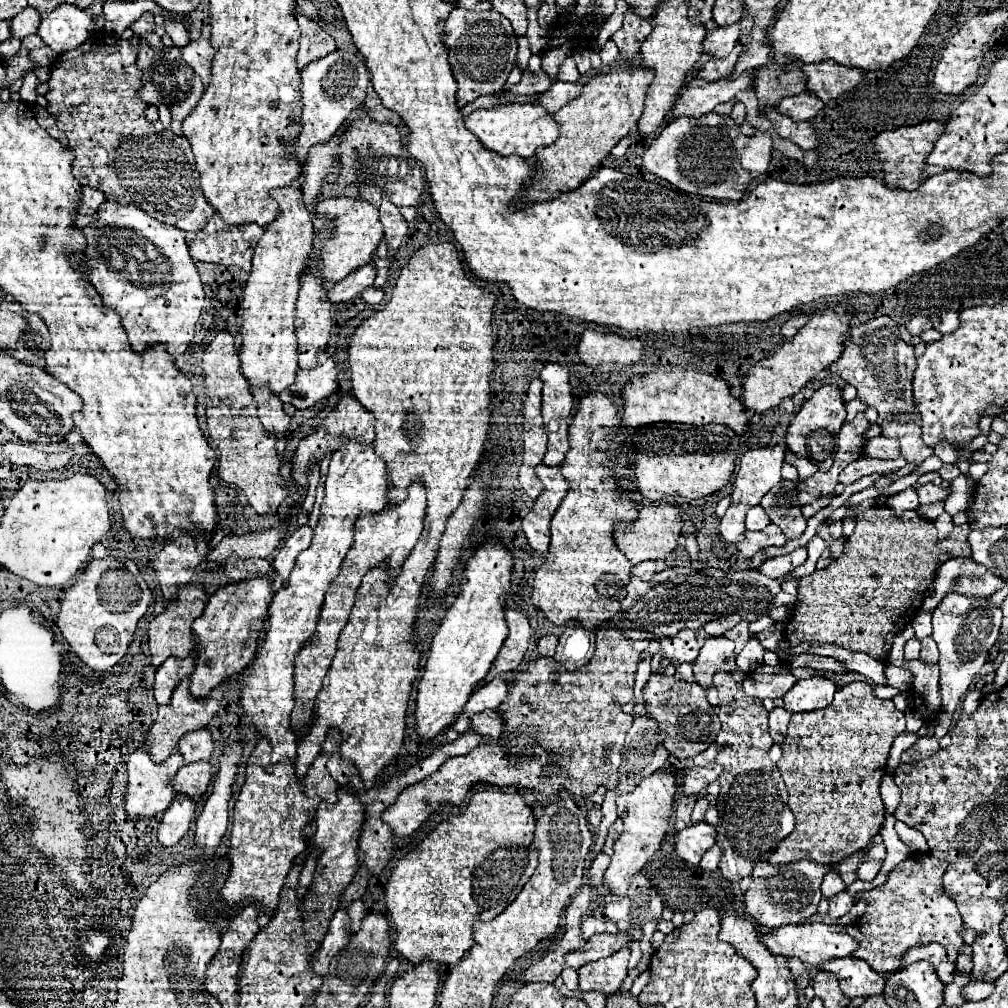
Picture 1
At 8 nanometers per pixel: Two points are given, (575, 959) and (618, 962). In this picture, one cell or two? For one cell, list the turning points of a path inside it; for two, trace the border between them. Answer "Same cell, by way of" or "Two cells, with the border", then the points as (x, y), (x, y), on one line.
Two cells, with the border (577, 971), (584, 964), (589, 964), (590, 962), (607, 958), (608, 956), (614, 954), (614, 952), (620, 951), (620, 948), (627, 947)

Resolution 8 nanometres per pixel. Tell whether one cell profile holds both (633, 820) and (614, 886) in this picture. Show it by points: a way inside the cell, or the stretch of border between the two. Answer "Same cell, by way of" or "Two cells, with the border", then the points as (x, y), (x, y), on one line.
Same cell, by way of (633, 846)

